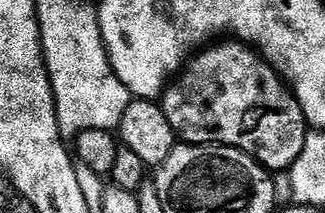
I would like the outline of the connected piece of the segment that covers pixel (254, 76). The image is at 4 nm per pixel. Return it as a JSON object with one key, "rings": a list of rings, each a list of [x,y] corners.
{"rings":[[[237,40],[226,41],[230,42],[223,46],[211,45],[197,56],[191,57],[180,76],[167,85],[160,99],[164,116],[168,116],[168,124],[172,124],[175,135],[183,143],[231,146],[251,154],[261,166],[271,172],[289,171],[304,148],[308,133],[306,114],[294,97],[291,87],[257,50]]]}

